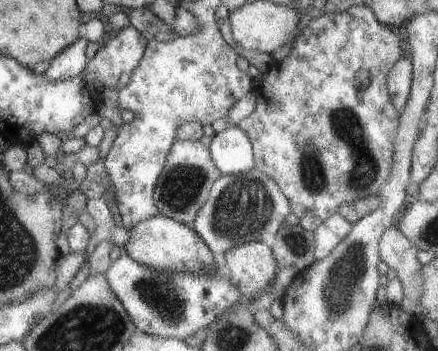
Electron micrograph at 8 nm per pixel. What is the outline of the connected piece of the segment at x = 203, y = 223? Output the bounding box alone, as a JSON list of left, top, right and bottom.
[187,167,289,270]

